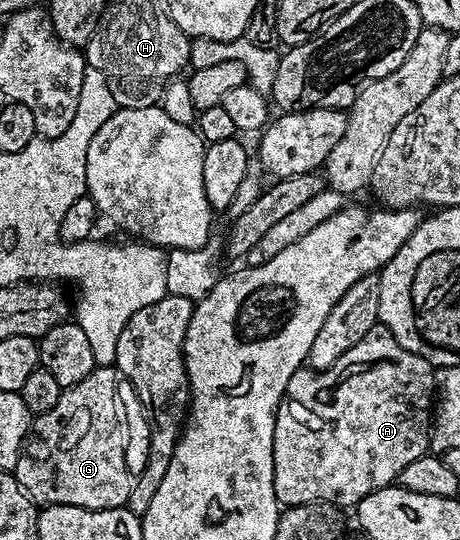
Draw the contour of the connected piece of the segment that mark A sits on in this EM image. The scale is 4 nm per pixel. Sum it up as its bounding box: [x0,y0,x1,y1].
[274,322,436,510]

